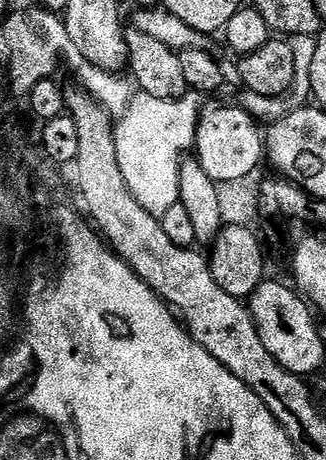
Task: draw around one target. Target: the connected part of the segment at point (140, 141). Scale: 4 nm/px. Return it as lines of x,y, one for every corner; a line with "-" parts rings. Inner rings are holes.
188,90
174,102
156,100
156,96
138,92
131,97
128,108
117,119
114,128
116,160
120,160
120,172
127,176
138,174
138,178
129,179
130,191
148,213
161,216
178,202
184,155
195,149
196,111
204,110
207,102
207,97
198,91

